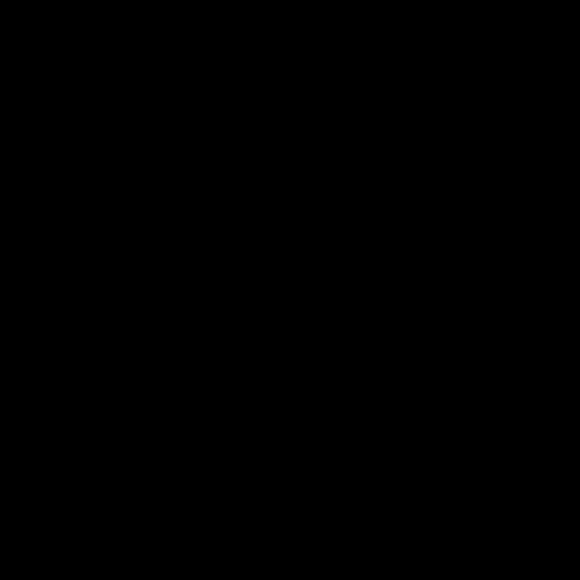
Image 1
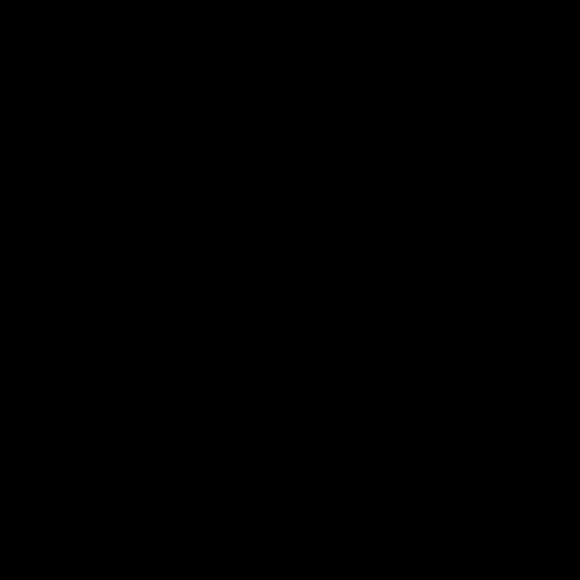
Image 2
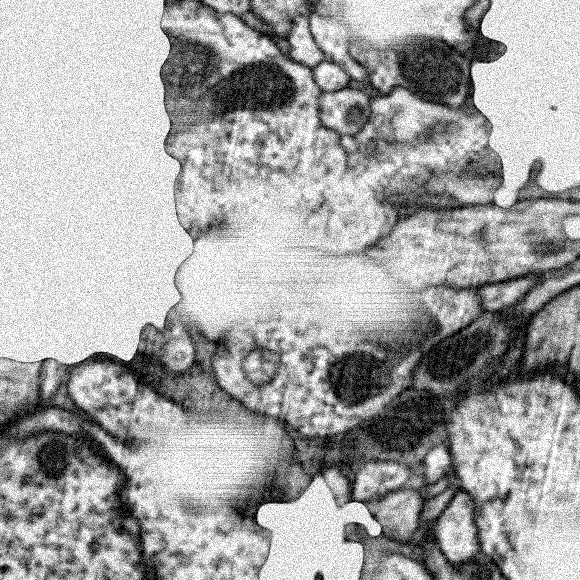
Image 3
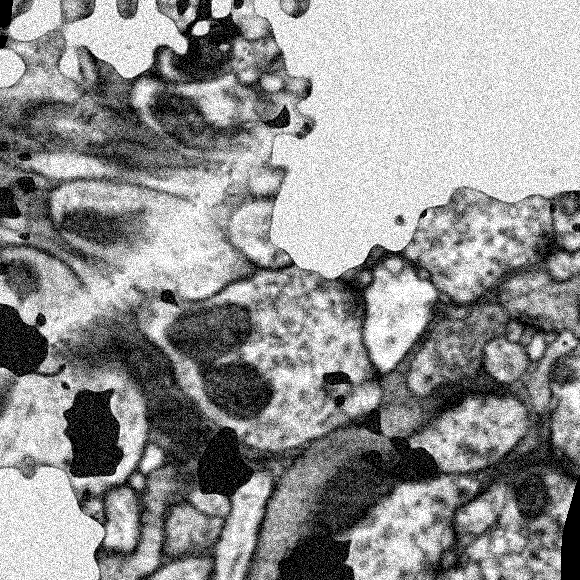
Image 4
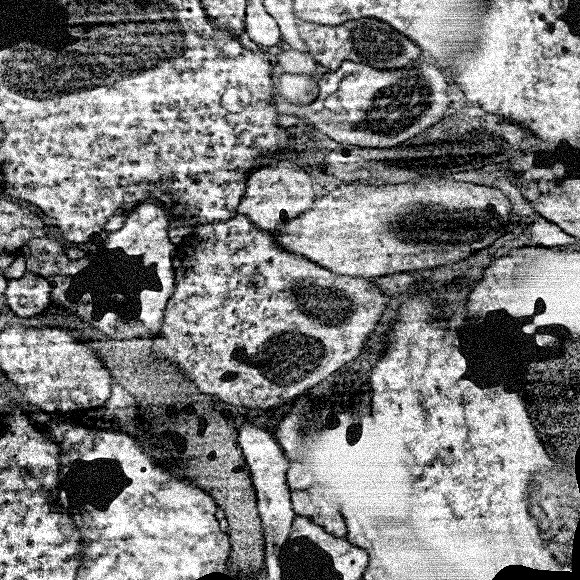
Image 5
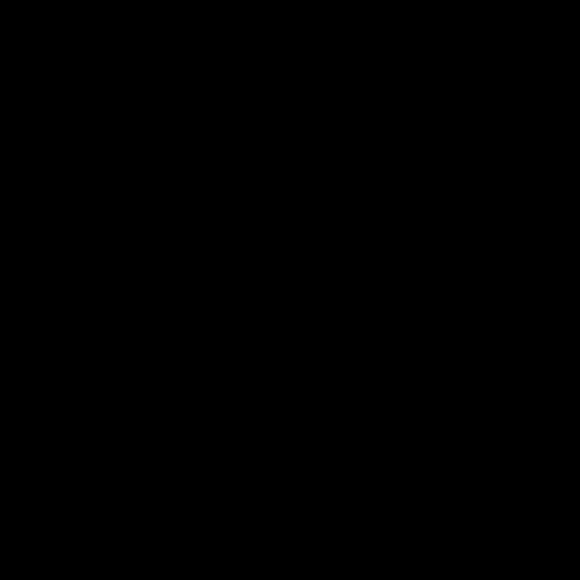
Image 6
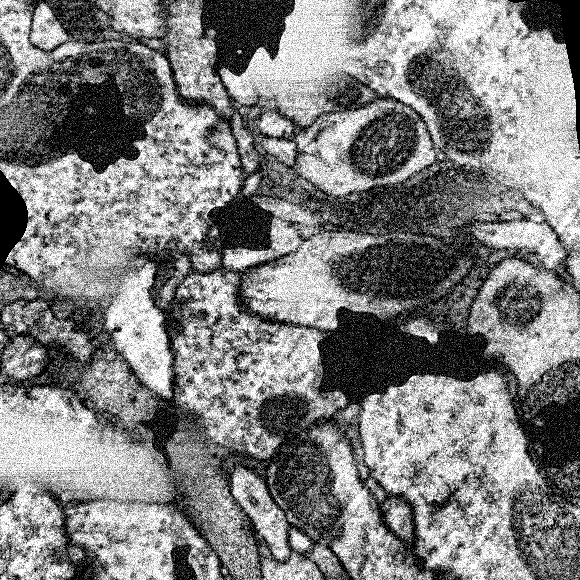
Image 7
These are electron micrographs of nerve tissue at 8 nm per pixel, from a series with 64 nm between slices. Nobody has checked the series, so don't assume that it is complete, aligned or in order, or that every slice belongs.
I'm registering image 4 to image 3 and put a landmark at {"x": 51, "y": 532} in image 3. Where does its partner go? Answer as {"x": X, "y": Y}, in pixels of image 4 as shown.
{"x": 529, "y": 577}

